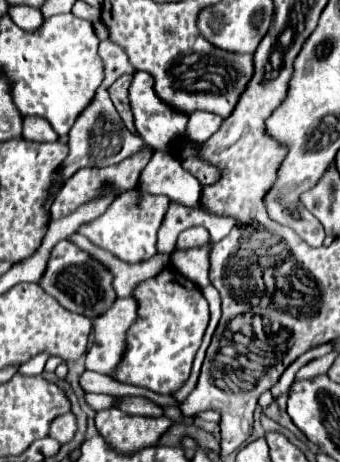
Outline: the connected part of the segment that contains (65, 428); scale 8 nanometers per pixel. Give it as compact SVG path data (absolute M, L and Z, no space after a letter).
M73 412L63 414L51 422L51 438L59 440L61 444L71 442L75 432L77 432L77 420L73 418Z

